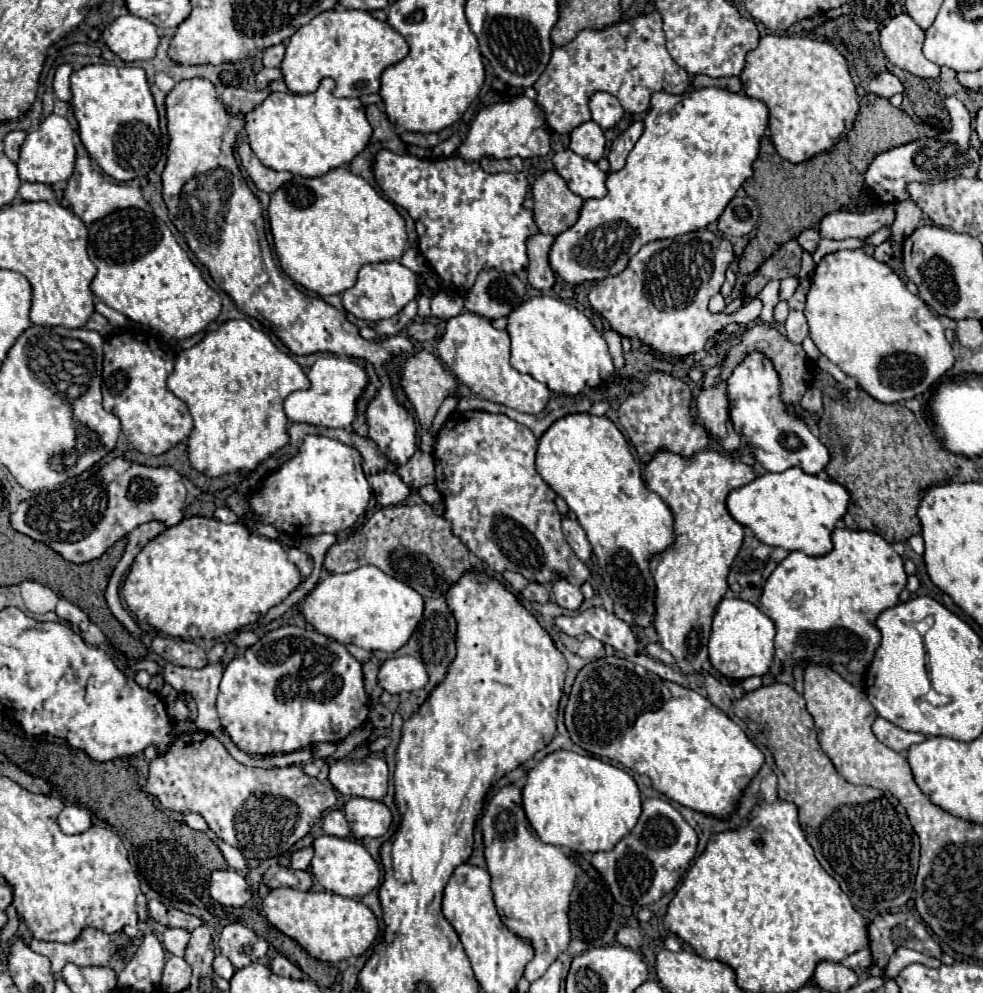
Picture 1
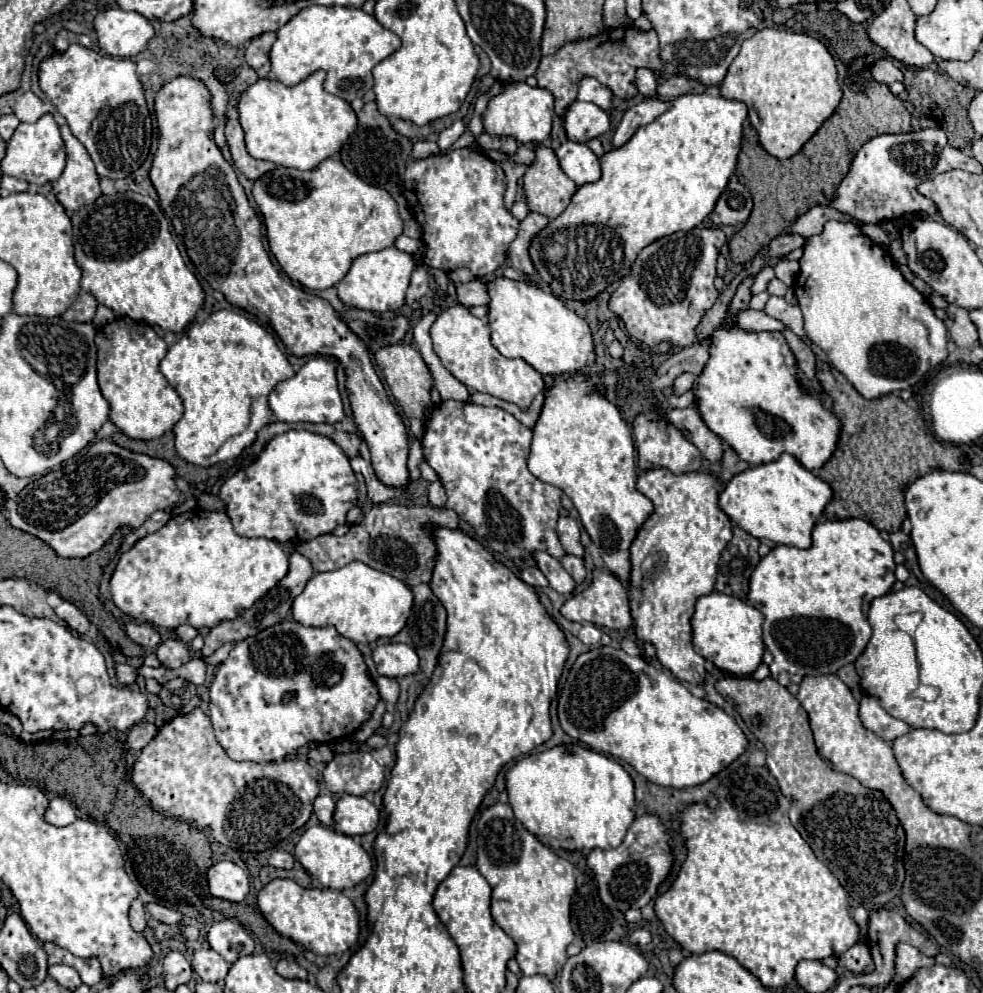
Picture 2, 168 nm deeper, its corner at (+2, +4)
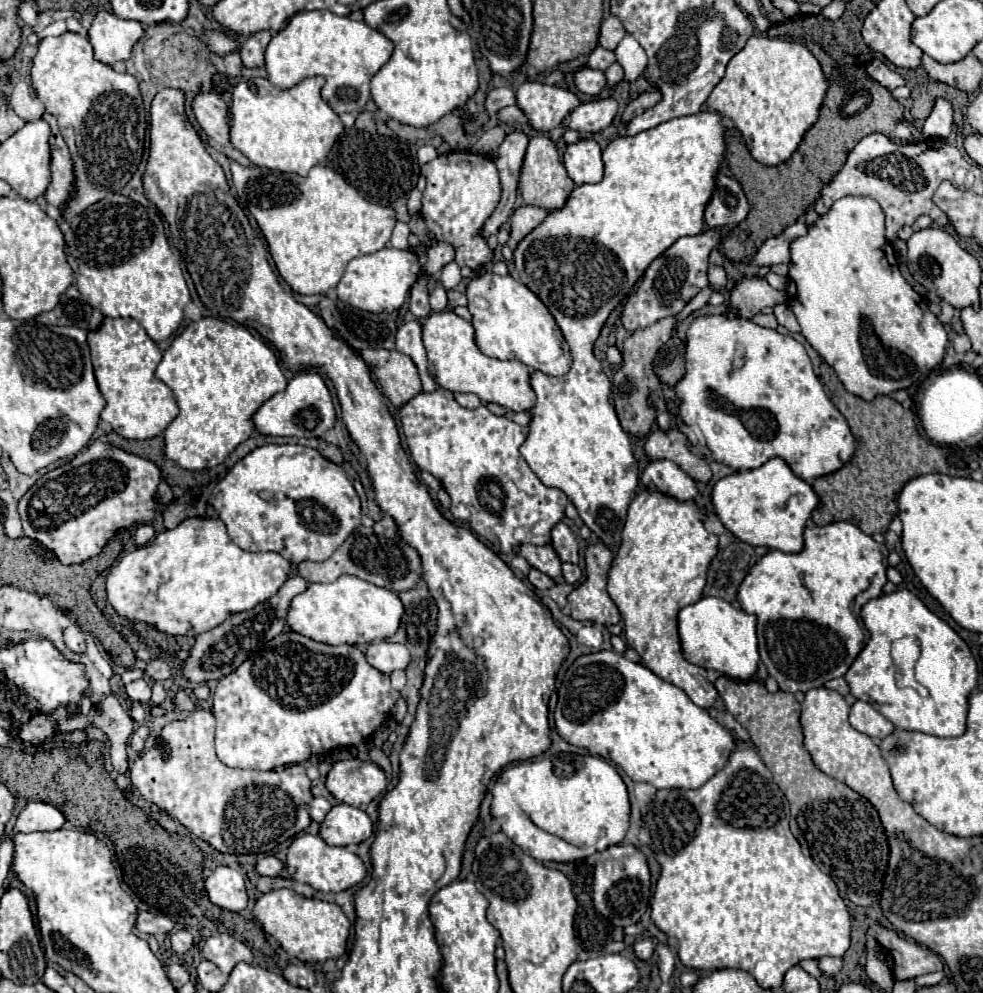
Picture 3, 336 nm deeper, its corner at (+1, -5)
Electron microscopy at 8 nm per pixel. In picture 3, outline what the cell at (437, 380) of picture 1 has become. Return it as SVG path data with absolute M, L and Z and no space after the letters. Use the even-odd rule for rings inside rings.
M364 350L362 358L374 370L384 394L396 408L422 392L422 382L410 356L398 350Z

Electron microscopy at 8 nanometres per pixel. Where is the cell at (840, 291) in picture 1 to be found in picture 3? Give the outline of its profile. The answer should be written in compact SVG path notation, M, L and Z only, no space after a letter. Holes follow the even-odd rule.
M846 196L840 198L838 202L834 202L834 206L828 210L828 214L820 216L818 222L814 226L810 226L806 236L800 236L792 242L790 246L792 252L792 260L790 260L790 272L786 278L786 296L788 296L788 306L794 310L796 320L800 324L800 332L806 338L806 342L834 368L834 372L838 374L840 382L844 384L844 388L854 394L860 396L862 400L874 400L876 396L886 396L892 394L896 390L906 390L914 384L920 384L936 366L942 364L942 358L946 354L946 344L948 344L948 334L944 330L944 324L938 320L938 316L934 316L928 308L928 302L916 294L912 290L912 286L904 280L904 276L898 270L898 262L894 256L894 248L892 244L884 238L884 214L878 202L870 200L870 198L862 198L862 196Z

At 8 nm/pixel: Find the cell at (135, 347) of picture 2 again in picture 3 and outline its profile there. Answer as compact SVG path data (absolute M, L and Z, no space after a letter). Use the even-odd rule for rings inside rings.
M104 318L98 330L88 332L88 346L98 388L106 400L102 420L128 440L148 440L164 434L166 426L178 416L178 404L172 390L154 376L162 352L146 330L132 318Z

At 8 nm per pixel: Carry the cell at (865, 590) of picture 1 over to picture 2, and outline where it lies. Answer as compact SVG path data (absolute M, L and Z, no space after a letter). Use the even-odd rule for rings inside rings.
M841 519L841 521L819 521L815 523L813 527L813 545L809 549L797 549L797 547L789 547L789 545L777 545L773 547L761 561L759 565L755 567L755 571L751 573L751 579L749 579L749 593L747 593L747 601L757 607L763 615L765 615L765 621L763 621L763 641L765 641L765 647L771 651L773 655L773 667L777 669L777 673L771 673L771 677L775 681L779 681L781 685L791 685L791 683L799 683L803 677L809 677L809 675L827 675L827 673L837 673L837 669L841 669L843 665L847 663L853 663L859 655L861 655L861 649L865 649L869 637L871 637L871 625L867 621L867 617L863 615L863 599L865 595L869 593L871 589L871 597L881 597L885 595L887 591L891 591L895 583L895 561L893 561L893 547L891 543L887 543L879 531L869 525L867 521L863 519Z

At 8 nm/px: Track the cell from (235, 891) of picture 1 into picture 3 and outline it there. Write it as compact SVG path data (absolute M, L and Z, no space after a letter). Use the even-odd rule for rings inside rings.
M218 866L206 878L206 892L212 904L230 912L242 912L248 904L244 872L228 866Z

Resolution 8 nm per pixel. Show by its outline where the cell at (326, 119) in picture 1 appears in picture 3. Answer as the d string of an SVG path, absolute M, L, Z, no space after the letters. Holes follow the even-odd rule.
M250 78L242 80L232 94L232 130L230 140L232 144L256 166L264 166L278 172L294 172L294 174L308 174L312 166L320 164L344 132L344 124L340 122L338 114L320 98L320 88L324 86L324 78L306 78L298 86L290 90L280 90L272 86L264 78Z

